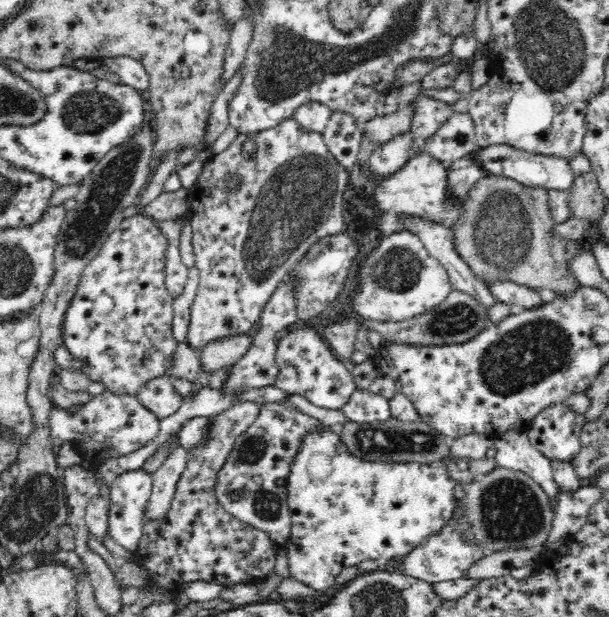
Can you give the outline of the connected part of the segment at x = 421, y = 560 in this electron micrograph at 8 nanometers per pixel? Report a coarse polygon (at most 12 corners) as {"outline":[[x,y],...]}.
{"outline":[[453,516],[410,554],[400,573],[432,585],[461,578],[484,556]]}

